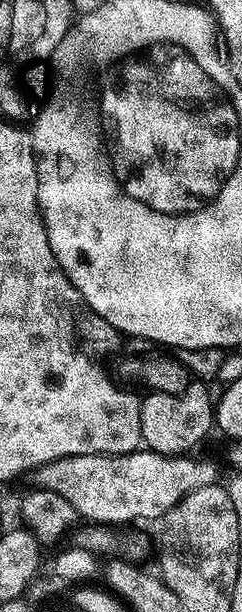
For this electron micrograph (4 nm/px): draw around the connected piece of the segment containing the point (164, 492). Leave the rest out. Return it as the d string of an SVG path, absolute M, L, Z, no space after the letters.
M138 449L126 455L72 455L71 457L56 459L50 463L44 463L41 467L34 467L31 472L31 478L33 478L32 486L39 491L59 493L59 497L64 497L76 509L78 516L82 520L88 521L93 525L121 525L117 523L133 523L136 519L157 519L157 521L161 521L164 520L165 514L170 509L175 505L179 505L179 501L183 501L191 493L195 493L195 489L207 489L218 482L217 467L215 464L208 463L205 459L193 458L189 455L164 455L163 453L155 453L148 449Z

